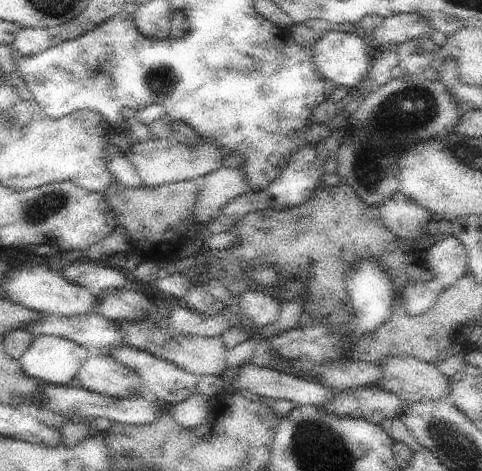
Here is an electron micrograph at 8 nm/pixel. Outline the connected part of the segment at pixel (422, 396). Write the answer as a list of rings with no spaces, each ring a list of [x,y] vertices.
[[[415,357],[390,358],[382,367],[383,378],[378,386],[402,397],[408,403],[446,399],[451,392],[451,383],[436,364],[426,363]]]

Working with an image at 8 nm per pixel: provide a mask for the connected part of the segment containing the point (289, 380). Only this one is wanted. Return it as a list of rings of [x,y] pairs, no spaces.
[[[251,361],[239,369],[230,388],[249,390],[259,396],[285,399],[288,403],[324,407],[333,400],[333,392],[317,381],[261,368]]]

